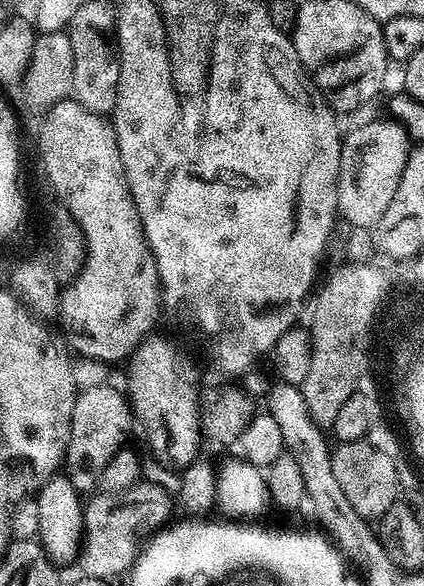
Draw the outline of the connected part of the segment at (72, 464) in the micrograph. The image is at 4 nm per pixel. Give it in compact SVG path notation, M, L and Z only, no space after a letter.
M90 386L79 389L78 399L72 408L70 421L70 443L66 445L64 459L65 473L80 470L78 453L82 450L82 442L86 445L86 462L95 466L95 471L100 472L116 456L116 452L127 445L126 433L136 426L136 419L127 395L122 394L114 386Z

